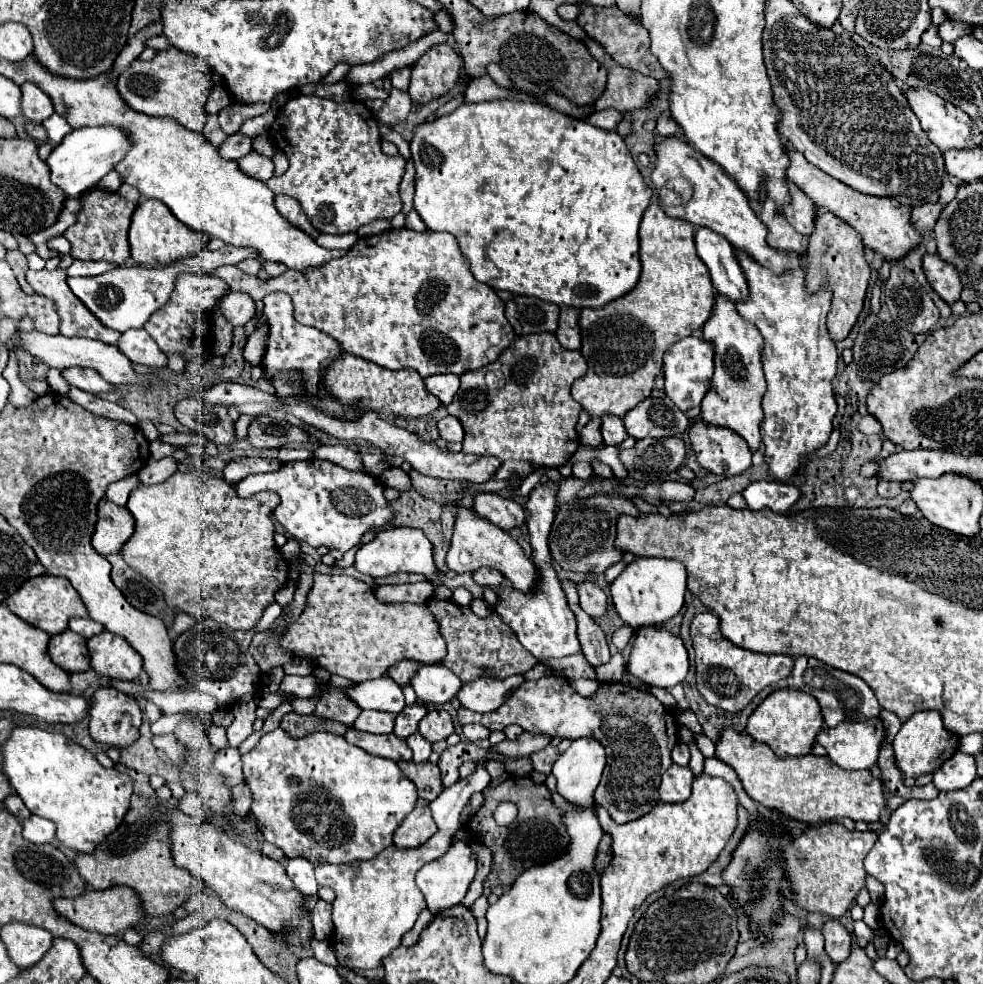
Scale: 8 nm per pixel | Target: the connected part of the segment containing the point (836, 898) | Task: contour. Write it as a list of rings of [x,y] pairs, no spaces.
[[[825,823],[819,827],[807,827],[805,831],[801,831],[793,843],[783,851],[783,859],[785,859],[785,879],[791,891],[793,901],[807,911],[817,911],[823,913],[827,917],[839,919],[853,903],[853,899],[857,897],[857,893],[861,891],[861,887],[865,887],[865,869],[863,869],[863,859],[865,855],[871,851],[871,847],[877,841],[877,833],[873,831],[849,831],[845,829],[841,823]]]

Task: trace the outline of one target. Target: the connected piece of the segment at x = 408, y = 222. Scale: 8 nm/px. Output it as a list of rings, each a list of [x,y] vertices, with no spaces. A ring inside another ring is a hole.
[[[414,209],[406,215],[405,226],[417,232],[423,232],[427,229],[419,214]]]

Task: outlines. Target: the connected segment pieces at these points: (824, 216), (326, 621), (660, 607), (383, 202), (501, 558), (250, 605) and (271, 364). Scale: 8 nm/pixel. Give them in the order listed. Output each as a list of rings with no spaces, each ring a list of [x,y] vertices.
[[[815,205],[815,229],[809,235],[809,249],[807,249],[807,287],[817,291],[823,283],[829,283],[833,289],[833,305],[827,315],[827,329],[833,341],[841,341],[849,335],[851,327],[855,325],[861,309],[863,299],[869,283],[869,265],[865,261],[865,249],[861,243],[861,235],[845,221],[837,219],[837,215],[821,209]]]
[[[315,573],[307,607],[281,637],[281,647],[355,683],[377,679],[405,659],[431,665],[443,661],[447,653],[439,623],[427,603],[383,603],[375,597],[373,587],[363,581],[321,573]]]
[[[641,559],[631,561],[621,575],[609,585],[613,605],[621,619],[639,629],[643,625],[659,625],[679,613],[685,601],[687,589],[687,569],[683,563],[673,559]]]
[[[293,95],[283,107],[279,109],[279,115],[271,127],[279,149],[289,157],[289,169],[283,175],[267,181],[267,187],[275,195],[283,193],[295,197],[301,203],[301,209],[309,217],[311,225],[319,233],[331,235],[353,233],[361,225],[377,219],[391,219],[401,211],[399,183],[405,173],[405,159],[399,155],[389,157],[381,151],[379,127],[371,109],[367,109],[359,101],[335,103],[317,95]]]
[[[457,505],[457,517],[455,517],[455,529],[451,539],[451,549],[447,553],[447,567],[455,573],[473,573],[477,567],[491,567],[503,573],[515,589],[519,591],[531,591],[535,585],[537,571],[529,557],[523,555],[521,545],[503,529],[499,529],[489,519],[481,517],[477,511]]]
[[[199,470],[173,473],[157,485],[139,485],[127,501],[135,517],[135,531],[123,545],[121,555],[129,567],[147,577],[163,593],[165,603],[195,619],[213,619],[231,629],[253,629],[265,607],[275,601],[275,593],[289,581],[289,563],[283,559],[273,541],[271,513],[279,505],[279,495],[261,491],[251,497],[237,497],[233,485],[222,478]]]
[[[271,293],[263,299],[263,303],[265,303],[263,313],[265,313],[265,317],[269,317],[269,329],[271,329],[269,341],[267,341],[267,351],[263,357],[263,369],[265,369],[267,377],[271,377],[277,371],[297,369],[297,371],[303,371],[305,389],[309,393],[317,393],[321,375],[325,373],[327,365],[343,353],[341,347],[327,333],[321,333],[319,329],[297,323],[293,317],[293,303],[287,293]]]

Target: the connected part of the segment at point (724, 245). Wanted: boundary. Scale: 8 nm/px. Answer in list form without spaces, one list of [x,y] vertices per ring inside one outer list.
[[[699,227],[695,235],[695,245],[697,245],[697,255],[711,273],[715,289],[727,295],[735,303],[743,301],[747,297],[747,281],[733,255],[733,245],[729,245],[725,237],[709,233],[709,229],[705,227]]]

